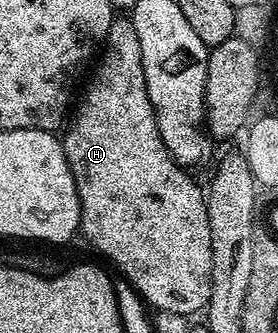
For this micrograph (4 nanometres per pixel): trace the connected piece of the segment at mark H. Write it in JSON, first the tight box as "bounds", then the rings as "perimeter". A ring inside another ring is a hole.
{"bounds":[62,18,211,317],"perimeter":[[[130,18],[112,23],[98,60],[99,69],[79,104],[79,113],[70,121],[67,136],[62,137],[63,153],[79,195],[81,236],[124,272],[120,273],[127,283],[155,312],[194,317],[194,312],[202,313],[211,301],[211,235],[204,189],[199,189],[187,173],[190,171],[171,157],[161,138],[149,102],[141,42],[137,42]]]}

